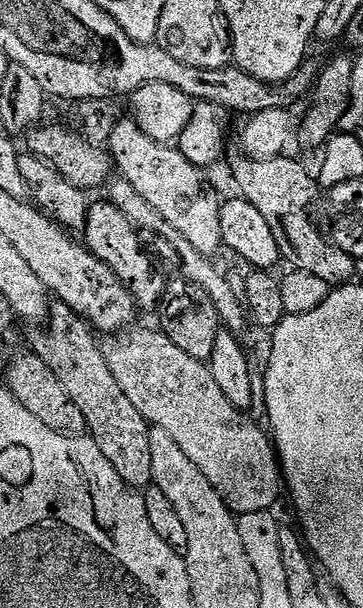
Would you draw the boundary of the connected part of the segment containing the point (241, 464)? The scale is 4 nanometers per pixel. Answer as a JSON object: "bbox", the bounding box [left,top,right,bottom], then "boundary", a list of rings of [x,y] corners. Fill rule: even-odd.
{"bbox":[102,329,285,517],"boundary":[[[128,329],[122,333],[110,336],[108,343],[102,344],[105,361],[109,361],[109,370],[113,377],[117,377],[117,385],[129,397],[148,423],[165,429],[173,441],[185,452],[185,457],[201,469],[205,481],[213,485],[213,489],[225,501],[225,505],[232,513],[239,517],[250,517],[253,513],[271,511],[278,501],[279,494],[284,494],[285,480],[279,456],[275,450],[272,436],[263,431],[240,408],[229,402],[229,397],[221,393],[217,381],[213,381],[210,366],[204,360],[189,357],[189,353],[177,349],[173,341],[158,329],[152,331],[135,331]]]}

